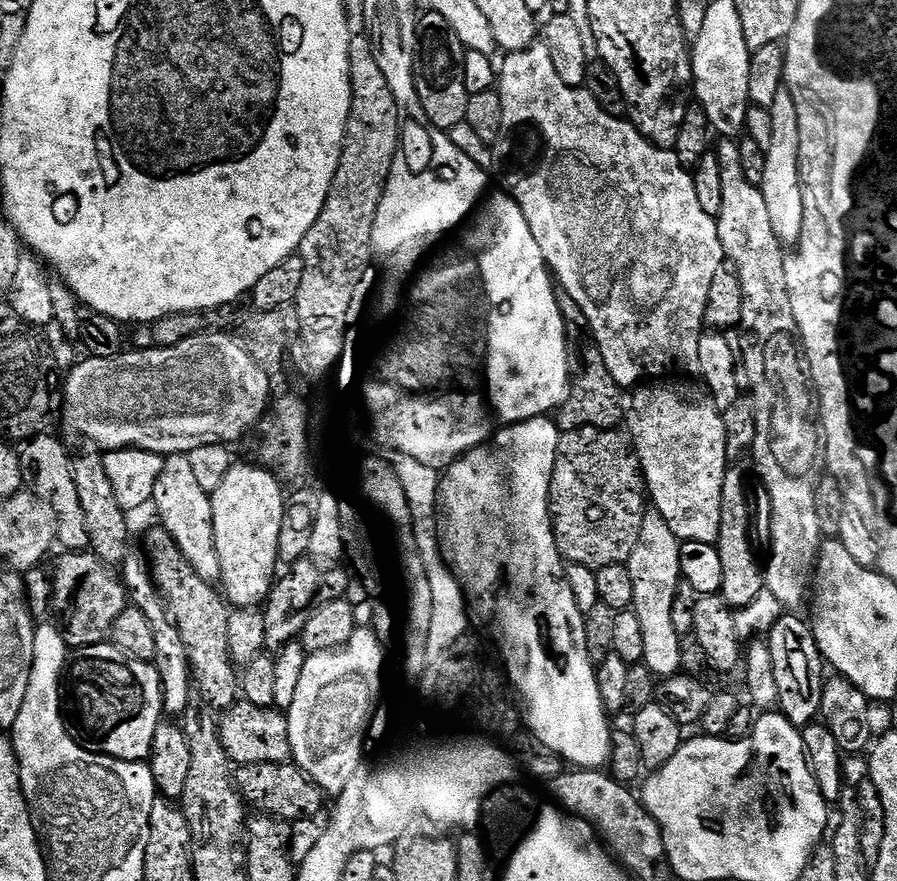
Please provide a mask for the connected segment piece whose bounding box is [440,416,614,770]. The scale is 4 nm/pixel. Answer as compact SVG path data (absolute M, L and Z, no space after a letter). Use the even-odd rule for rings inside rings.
M539 416L523 420L521 424L501 427L491 442L485 442L480 447L473 448L471 452L465 452L459 460L453 460L447 465L440 482L442 551L470 601L475 619L477 616L482 623L488 624L497 646L500 647L499 655L502 657L502 664L511 687L518 693L522 704L524 699L527 731L542 742L546 742L546 746L550 746L550 750L554 750L554 754L558 754L569 765L580 770L600 770L611 761L614 728L608 725L610 713L604 709L602 690L596 677L598 664L592 660L591 650L588 648L586 613L580 609L578 602L574 602L574 590L570 590L570 582L566 575L566 561L558 550L556 534L552 531L552 475L556 469L556 457L559 456L561 447L562 433L557 421L548 416Z

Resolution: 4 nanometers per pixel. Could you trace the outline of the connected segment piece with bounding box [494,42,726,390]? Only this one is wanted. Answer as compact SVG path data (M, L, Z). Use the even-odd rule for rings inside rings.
M537 42L531 44L526 50L521 52L509 52L503 57L504 65L501 63L498 68L498 91L502 98L502 130L500 137L496 139L494 145L494 172L500 175L499 187L503 189L507 195L512 197L513 202L524 211L526 222L530 226L530 230L534 234L534 238L538 242L538 246L544 255L544 261L548 264L549 269L558 281L559 287L568 294L568 300L571 303L578 304L583 316L583 319L588 319L588 324L592 327L592 336L595 347L600 349L602 358L606 362L606 368L610 370L610 374L614 374L614 382L618 382L618 386L622 386L627 390L635 389L637 386L643 385L645 382L655 381L657 378L668 378L673 374L671 372L692 372L700 368L699 362L699 342L705 335L706 328L706 308L708 299L710 298L710 286L714 286L714 274L718 274L718 270L725 267L726 257L724 247L722 246L722 238L718 234L718 226L716 225L717 217L706 214L706 210L702 210L702 206L698 203L698 190L696 189L696 181L693 173L689 171L685 165L681 164L680 159L676 157L675 151L667 148L658 148L651 144L645 136L636 128L635 124L627 119L619 116L611 116L606 110L602 110L602 106L598 106L598 102L588 92L587 87L571 88L566 86L566 82L562 82L562 78L558 78L558 70L554 70L554 58L550 58L550 50L547 43Z

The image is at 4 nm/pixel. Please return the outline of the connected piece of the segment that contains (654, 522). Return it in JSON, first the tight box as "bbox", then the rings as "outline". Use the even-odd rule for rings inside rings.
{"bbox":[628,510,682,678],"outline":[[[655,510],[649,511],[644,518],[642,534],[634,554],[628,559],[630,578],[634,578],[634,602],[632,608],[642,622],[642,634],[646,637],[646,654],[642,664],[650,669],[657,678],[675,676],[681,671],[682,638],[674,630],[674,606],[680,593],[682,577],[680,574],[680,545],[682,541]]]}

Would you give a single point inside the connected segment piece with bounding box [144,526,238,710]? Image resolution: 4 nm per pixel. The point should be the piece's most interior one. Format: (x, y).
(196, 609)

